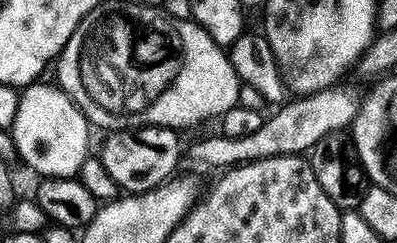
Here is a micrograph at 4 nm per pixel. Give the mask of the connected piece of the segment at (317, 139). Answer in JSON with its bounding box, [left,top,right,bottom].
[187,90,359,170]

